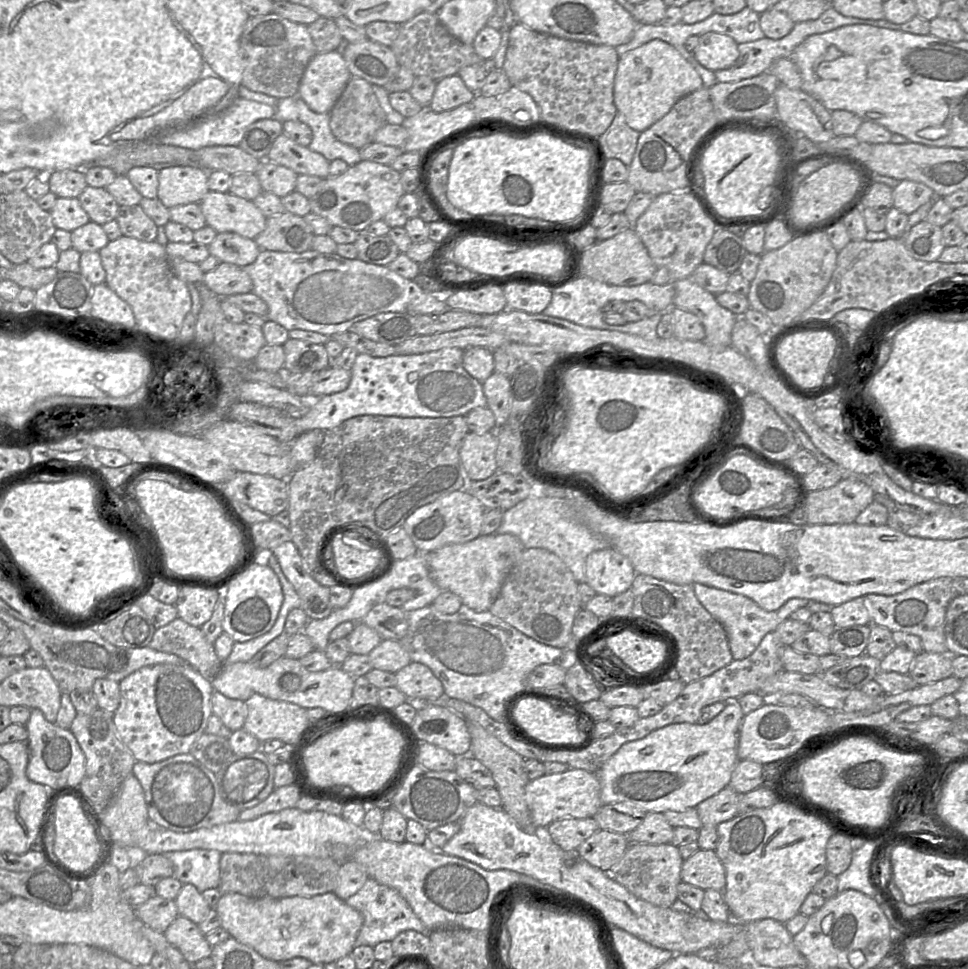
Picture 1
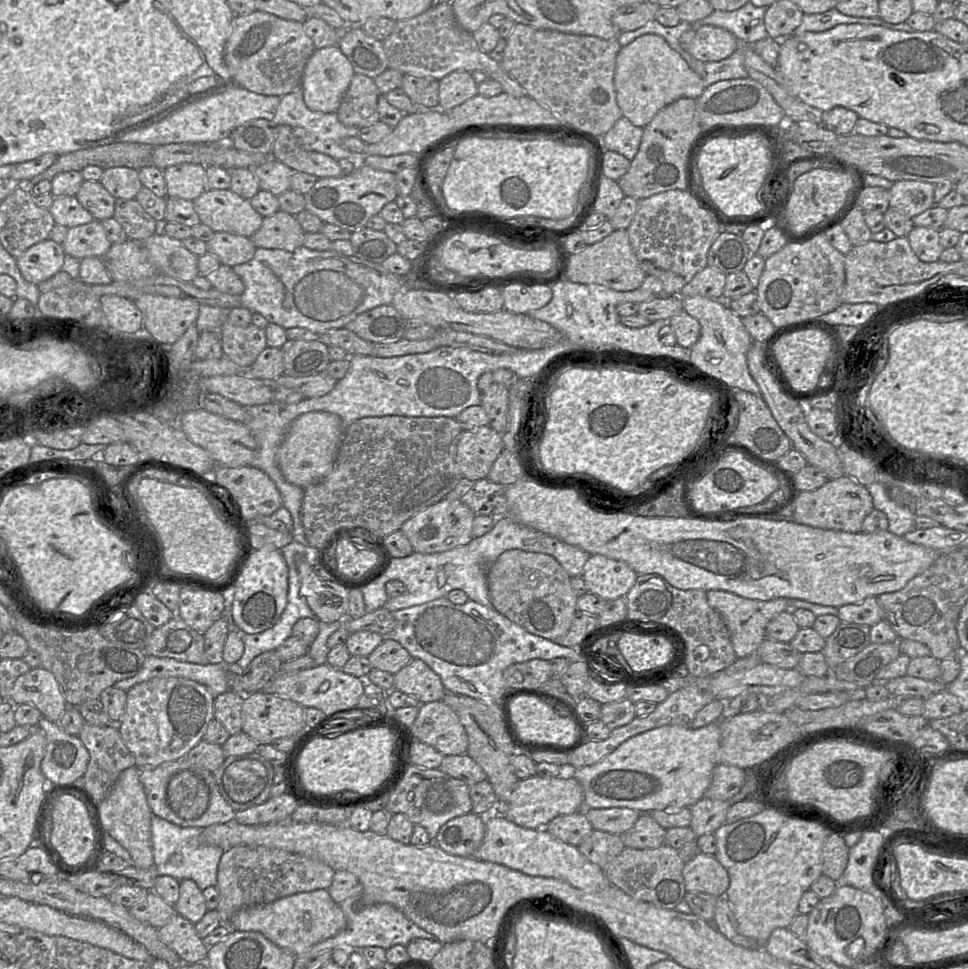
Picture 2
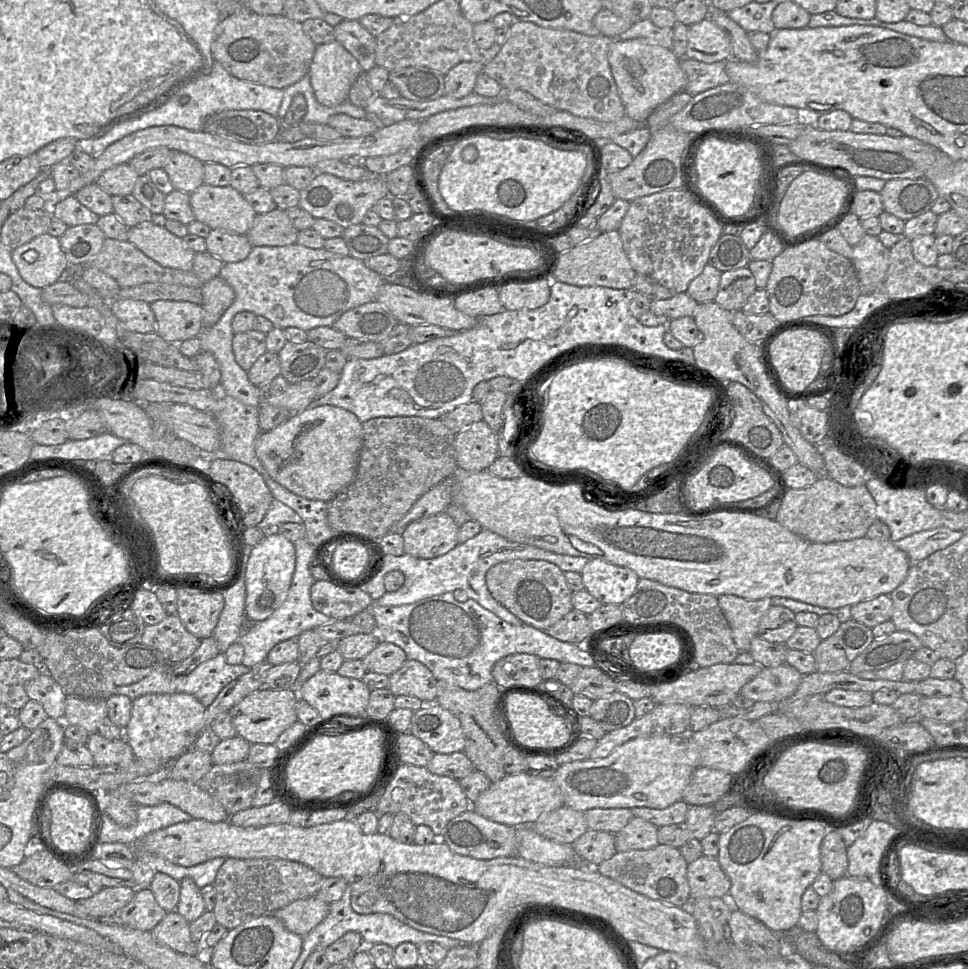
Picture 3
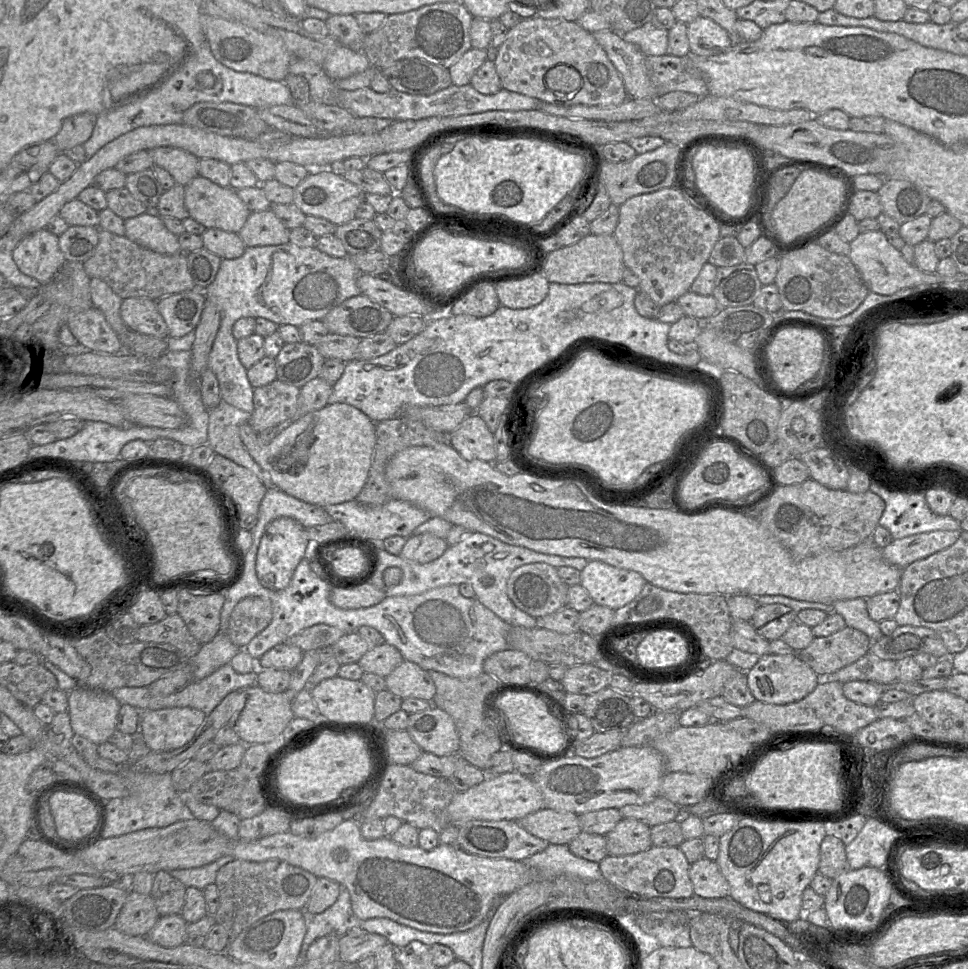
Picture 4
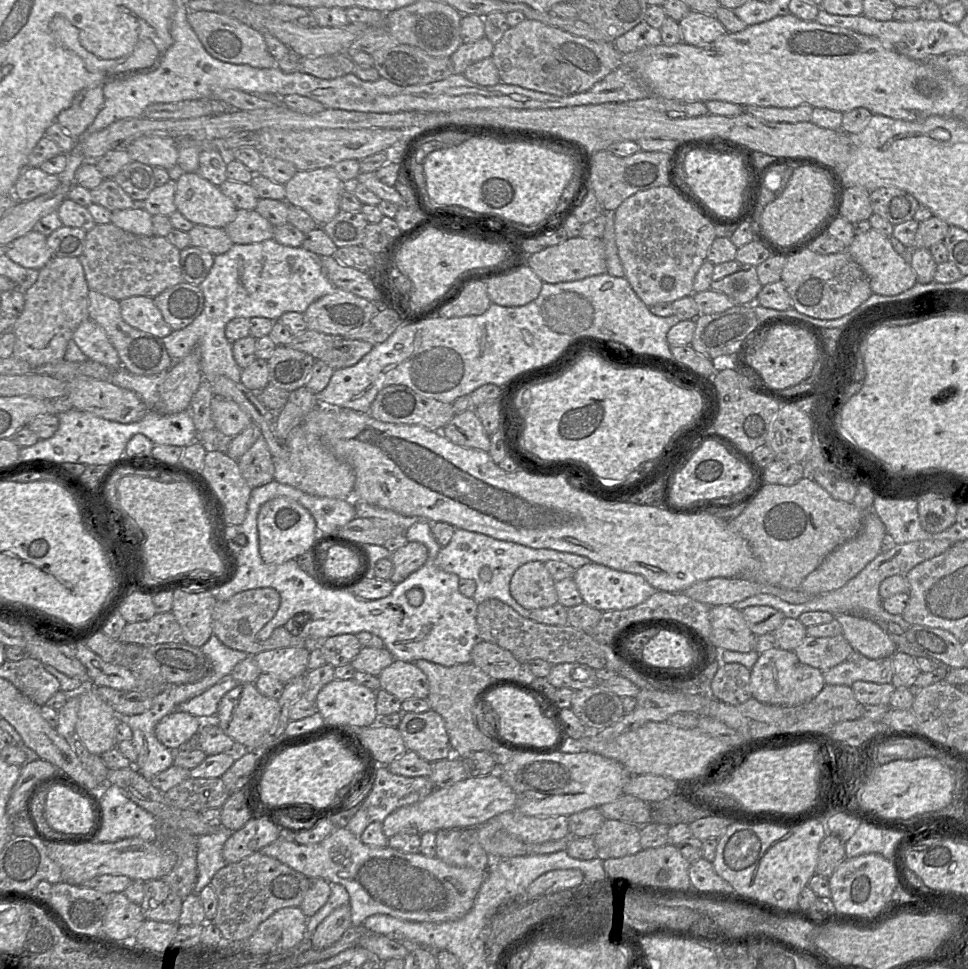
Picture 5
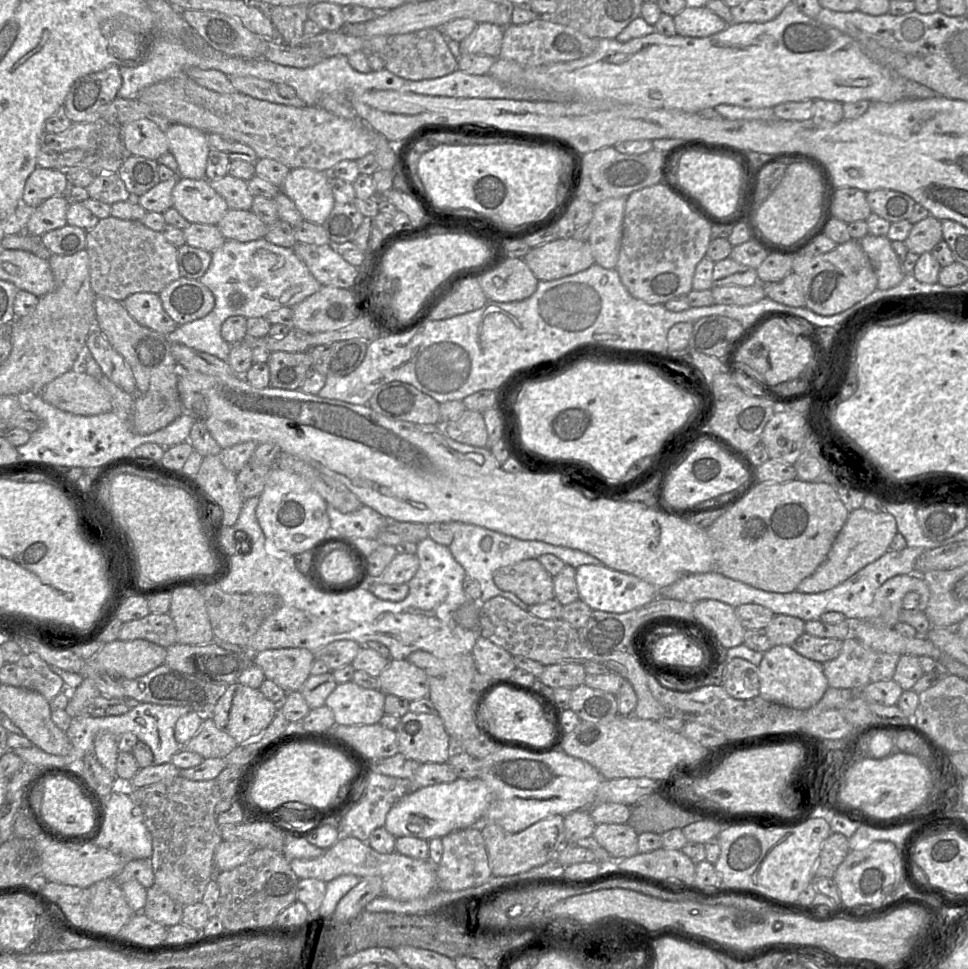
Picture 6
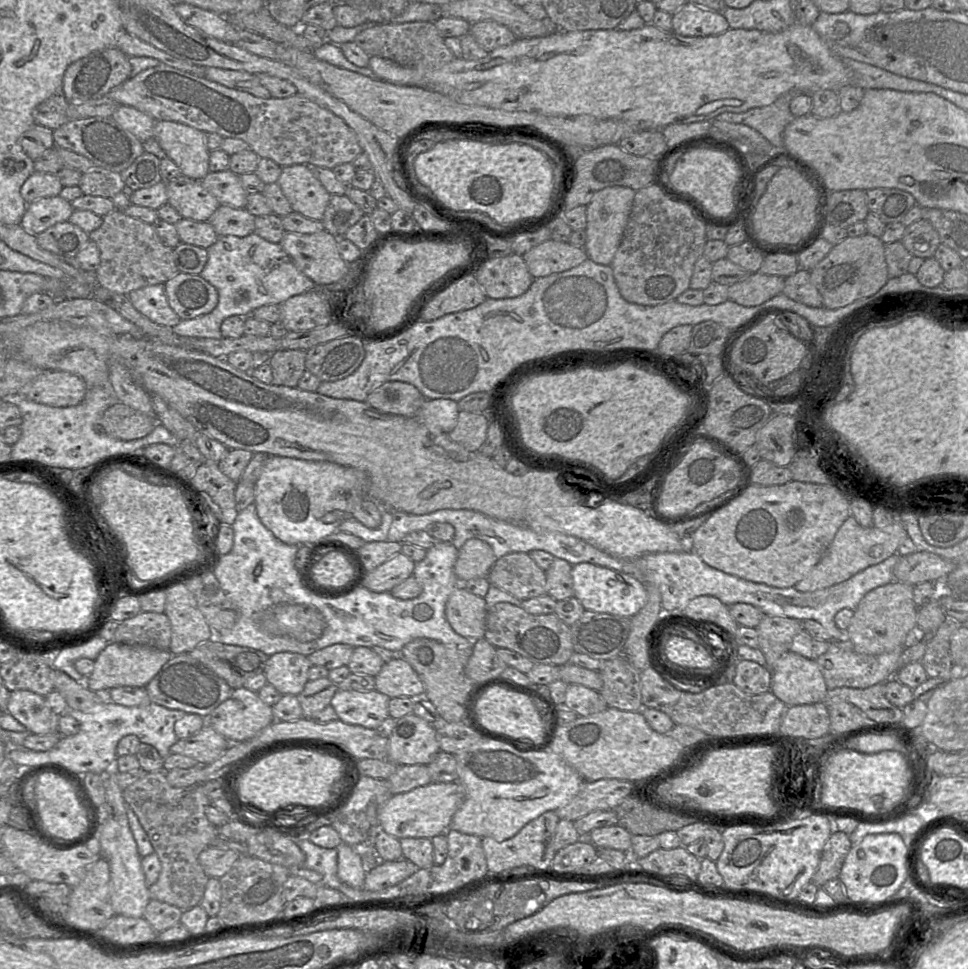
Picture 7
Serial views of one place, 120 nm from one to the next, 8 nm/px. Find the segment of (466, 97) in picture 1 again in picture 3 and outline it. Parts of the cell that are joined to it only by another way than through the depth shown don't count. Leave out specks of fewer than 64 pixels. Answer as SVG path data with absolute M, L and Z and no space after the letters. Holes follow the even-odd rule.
M461 62L444 75L444 93L453 98L463 98L474 93L483 62Z

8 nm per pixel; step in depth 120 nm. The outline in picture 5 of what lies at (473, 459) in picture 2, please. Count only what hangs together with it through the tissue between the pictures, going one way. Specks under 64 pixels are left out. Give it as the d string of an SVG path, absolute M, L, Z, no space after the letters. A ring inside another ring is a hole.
M474 408L455 414L442 429L442 434L451 442L465 448L485 452L490 449L490 435L485 431Z

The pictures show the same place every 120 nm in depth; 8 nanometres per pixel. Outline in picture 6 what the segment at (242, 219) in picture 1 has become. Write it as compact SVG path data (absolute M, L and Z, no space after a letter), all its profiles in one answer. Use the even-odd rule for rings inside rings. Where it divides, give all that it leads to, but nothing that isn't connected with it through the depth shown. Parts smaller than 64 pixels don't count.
M179 178L172 190L173 207L190 224L216 225L229 207L204 179Z

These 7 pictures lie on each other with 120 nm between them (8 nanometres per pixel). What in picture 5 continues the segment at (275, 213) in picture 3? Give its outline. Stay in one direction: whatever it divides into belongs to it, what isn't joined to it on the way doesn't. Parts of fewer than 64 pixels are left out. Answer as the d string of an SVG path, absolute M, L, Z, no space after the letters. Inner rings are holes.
M238 210L225 231L234 244L252 244L273 239L274 226L254 210Z

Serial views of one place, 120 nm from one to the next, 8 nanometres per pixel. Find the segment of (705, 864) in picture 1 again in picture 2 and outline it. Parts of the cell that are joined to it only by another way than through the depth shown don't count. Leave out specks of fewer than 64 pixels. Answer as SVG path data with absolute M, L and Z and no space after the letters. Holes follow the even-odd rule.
M700 852L684 864L683 878L686 892L702 892L724 897L729 887L729 875L714 855Z

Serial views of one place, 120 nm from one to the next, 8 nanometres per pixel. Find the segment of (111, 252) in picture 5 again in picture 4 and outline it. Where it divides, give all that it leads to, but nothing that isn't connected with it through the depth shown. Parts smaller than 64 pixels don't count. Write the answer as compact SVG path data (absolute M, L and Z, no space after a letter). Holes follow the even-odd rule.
M99 229L99 242L94 254L83 266L90 278L101 279L122 299L149 298L157 301L196 289L188 271L186 253L163 255L136 244L125 235L118 236L102 229Z

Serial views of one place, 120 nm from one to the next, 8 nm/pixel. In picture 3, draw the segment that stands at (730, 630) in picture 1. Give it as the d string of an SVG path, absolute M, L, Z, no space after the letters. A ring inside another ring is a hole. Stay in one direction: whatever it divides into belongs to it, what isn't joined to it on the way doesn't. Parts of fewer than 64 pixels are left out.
M725 594L718 596L718 604L729 623L738 650L749 652L752 639L758 636L761 618L773 606L771 599L747 600Z

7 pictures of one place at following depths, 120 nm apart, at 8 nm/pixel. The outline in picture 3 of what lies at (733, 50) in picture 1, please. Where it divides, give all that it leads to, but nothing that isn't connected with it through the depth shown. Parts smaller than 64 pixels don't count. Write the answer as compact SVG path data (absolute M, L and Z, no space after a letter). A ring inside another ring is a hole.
M709 18L689 26L685 57L704 63L725 62L731 58L731 46L725 33Z

